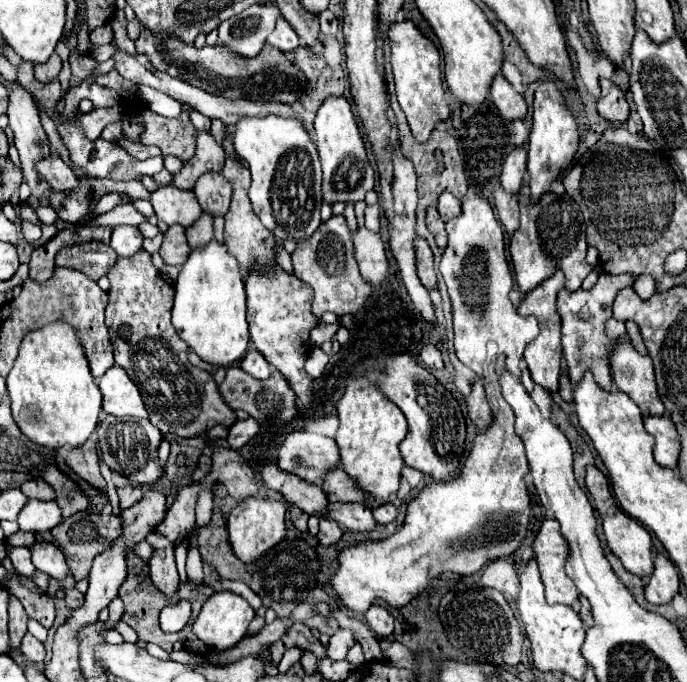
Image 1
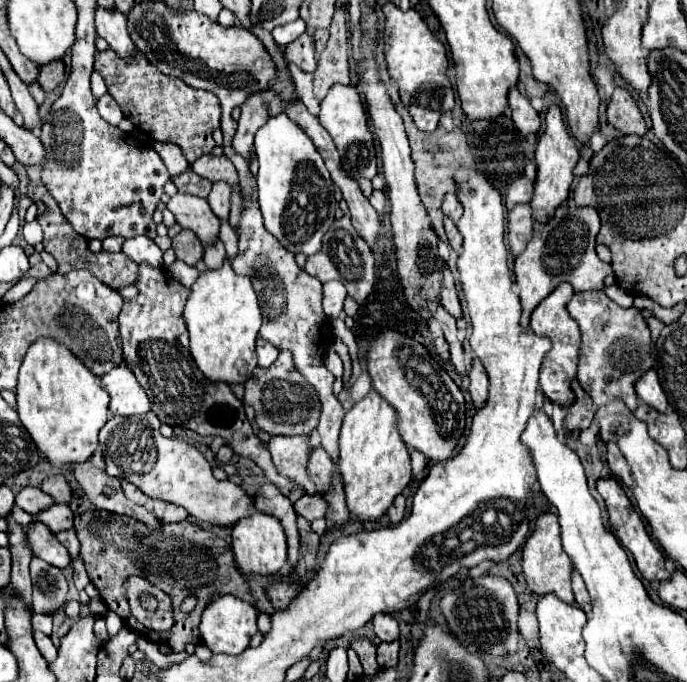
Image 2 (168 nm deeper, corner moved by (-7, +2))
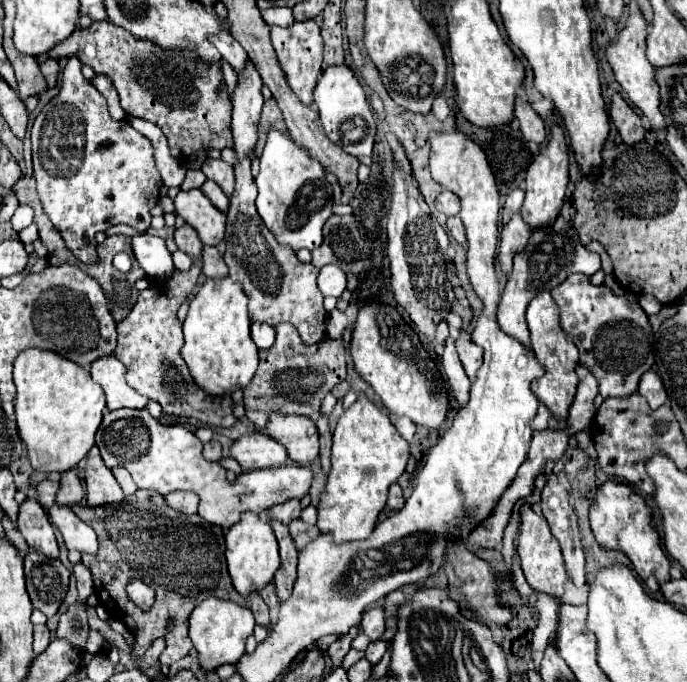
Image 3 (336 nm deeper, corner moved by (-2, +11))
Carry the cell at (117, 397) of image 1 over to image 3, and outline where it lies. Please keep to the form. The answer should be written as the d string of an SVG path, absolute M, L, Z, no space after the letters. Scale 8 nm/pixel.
M100 357L90 367L92 379L104 389L106 393L106 407L110 411L130 407L142 409L148 403L148 397L138 395L124 379L124 365L114 357Z

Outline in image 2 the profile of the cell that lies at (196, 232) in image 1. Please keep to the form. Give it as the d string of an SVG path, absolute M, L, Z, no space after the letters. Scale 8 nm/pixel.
M215 240L211 246L205 246L203 262L207 264L207 268L219 268L223 260L225 260L225 248L221 240Z

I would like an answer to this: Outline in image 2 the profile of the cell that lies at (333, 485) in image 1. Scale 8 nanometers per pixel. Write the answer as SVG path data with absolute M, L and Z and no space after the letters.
M321 446L311 452L307 470L309 470L309 478L315 482L317 492L327 494L327 490L331 486L331 474L335 472L335 462Z

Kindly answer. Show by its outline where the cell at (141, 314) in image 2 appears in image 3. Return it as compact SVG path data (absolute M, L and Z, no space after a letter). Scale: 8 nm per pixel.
M196 259L190 267L190 271L176 271L168 281L154 281L148 289L140 291L138 295L138 303L132 309L132 313L126 317L126 321L118 323L118 347L114 351L114 355L124 363L126 367L126 381L140 393L146 395L148 399L160 403L160 407L164 409L164 413L168 415L178 415L178 417L194 417L204 425L210 427L232 427L236 423L236 417L232 413L232 399L222 395L222 397L212 397L208 393L204 393L196 383L192 383L192 377L186 369L184 359L180 357L180 349L182 347L182 323L178 321L178 307L186 301L186 297L190 295L190 291L194 289L198 277L202 273L202 261Z

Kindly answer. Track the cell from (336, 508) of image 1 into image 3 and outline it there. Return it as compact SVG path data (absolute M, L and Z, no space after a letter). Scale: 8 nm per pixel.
M290 499L268 511L268 519L284 521L284 525L288 525L292 519L298 519L298 517L300 517L300 501L298 499Z

